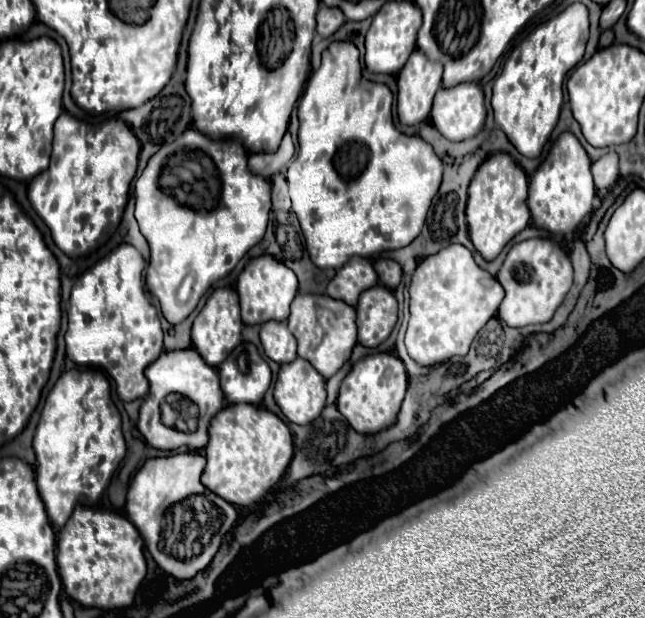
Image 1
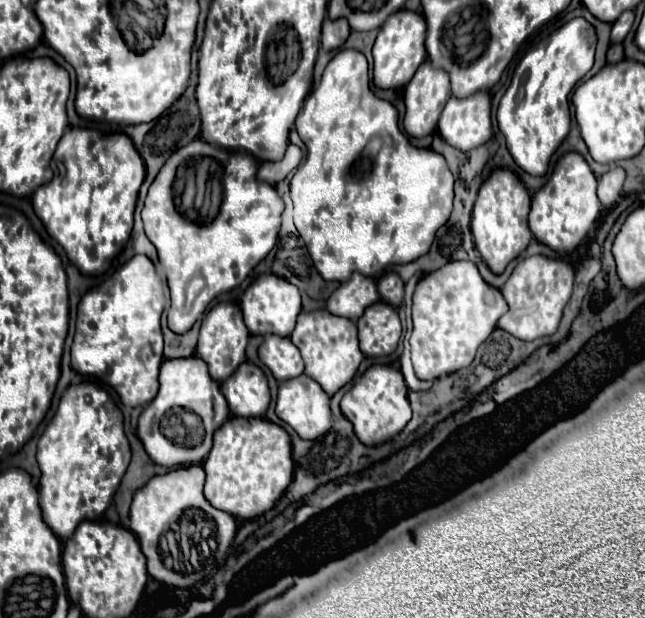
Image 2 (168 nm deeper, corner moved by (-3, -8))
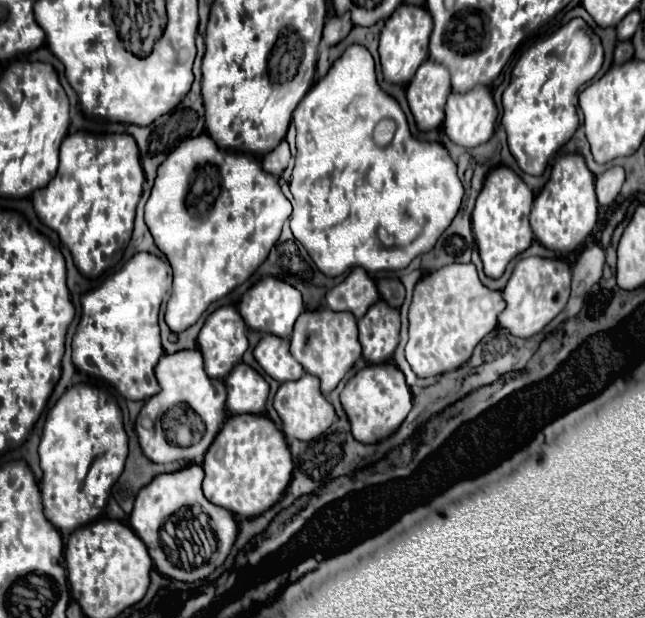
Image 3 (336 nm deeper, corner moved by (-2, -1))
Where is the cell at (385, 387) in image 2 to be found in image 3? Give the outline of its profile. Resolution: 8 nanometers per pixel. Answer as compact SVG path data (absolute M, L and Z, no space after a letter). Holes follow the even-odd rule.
M394 363L368 365L360 369L340 393L342 407L352 425L352 435L360 443L378 443L390 437L412 409L412 393L404 381L404 373Z

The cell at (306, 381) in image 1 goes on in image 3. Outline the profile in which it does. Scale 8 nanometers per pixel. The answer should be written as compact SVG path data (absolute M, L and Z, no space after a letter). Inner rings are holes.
M304 373L298 381L282 383L278 387L276 397L274 397L274 409L278 411L278 415L282 419L284 435L300 439L300 441L310 441L310 439L322 435L332 425L332 421L336 419L334 407L330 405L330 401L320 391L318 377L314 377L310 373Z

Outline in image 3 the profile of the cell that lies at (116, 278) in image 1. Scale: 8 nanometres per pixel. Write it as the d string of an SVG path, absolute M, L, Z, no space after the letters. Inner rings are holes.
M136 253L132 259L126 261L126 265L114 273L110 279L104 281L102 287L86 293L82 297L82 319L76 327L74 339L72 339L72 363L92 375L106 379L110 385L118 389L118 393L124 399L142 401L160 391L160 385L154 377L154 367L158 359L164 355L164 349L160 345L160 327L158 327L158 311L160 303L166 300L166 295L172 292L173 275L170 265L156 255L150 253Z

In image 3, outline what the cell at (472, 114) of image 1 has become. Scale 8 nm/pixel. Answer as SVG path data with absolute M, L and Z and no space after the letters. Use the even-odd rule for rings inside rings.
M478 85L468 93L450 93L444 133L460 147L478 147L492 137L496 117L498 111L490 87Z

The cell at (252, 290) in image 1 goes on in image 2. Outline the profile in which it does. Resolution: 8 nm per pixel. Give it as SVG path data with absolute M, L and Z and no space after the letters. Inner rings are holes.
M261 274L243 294L241 298L241 310L245 324L251 334L277 334L277 336L291 336L297 316L301 312L301 294L299 290L289 284L287 280L275 276L275 274Z

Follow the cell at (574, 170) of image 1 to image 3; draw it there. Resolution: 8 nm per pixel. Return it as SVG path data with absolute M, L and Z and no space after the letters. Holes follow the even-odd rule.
M580 153L562 155L552 165L548 183L534 199L530 213L530 227L534 231L534 237L552 251L570 253L590 235L590 231L596 225L596 219L598 219L598 201L594 191L594 175L590 173Z

